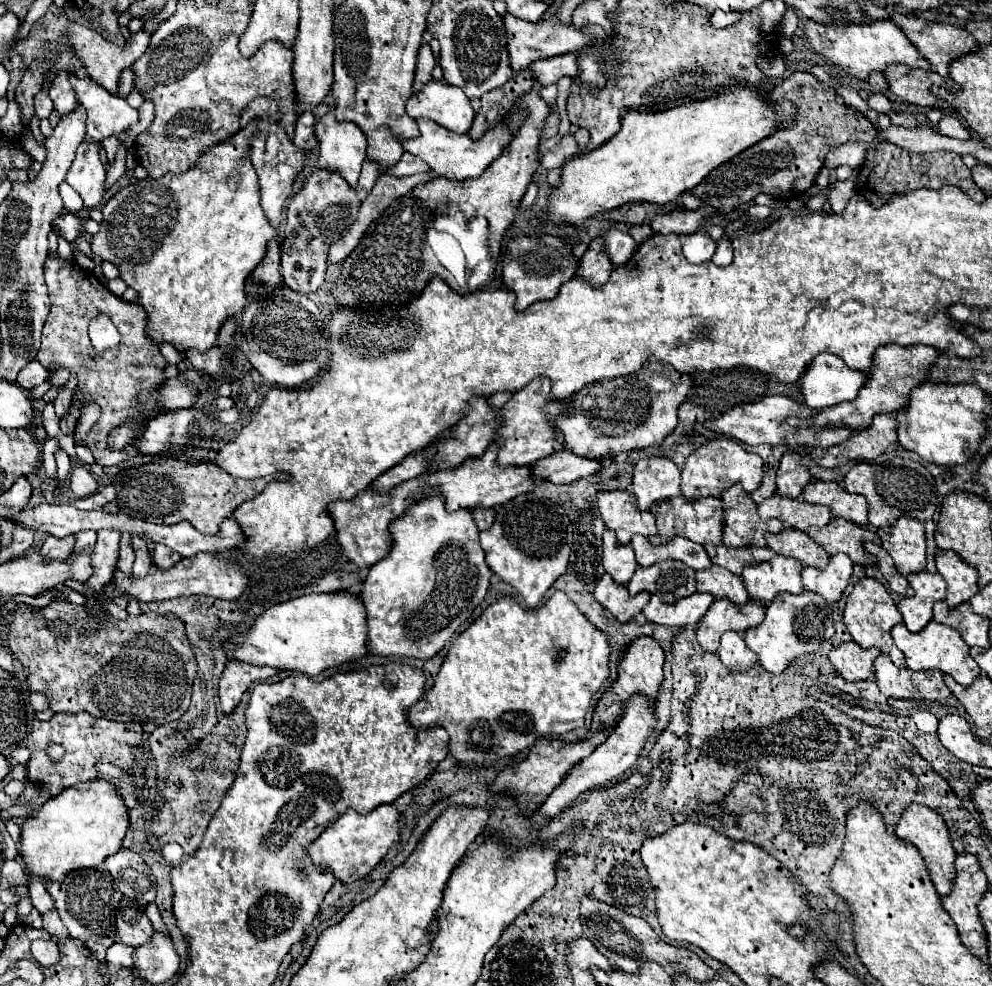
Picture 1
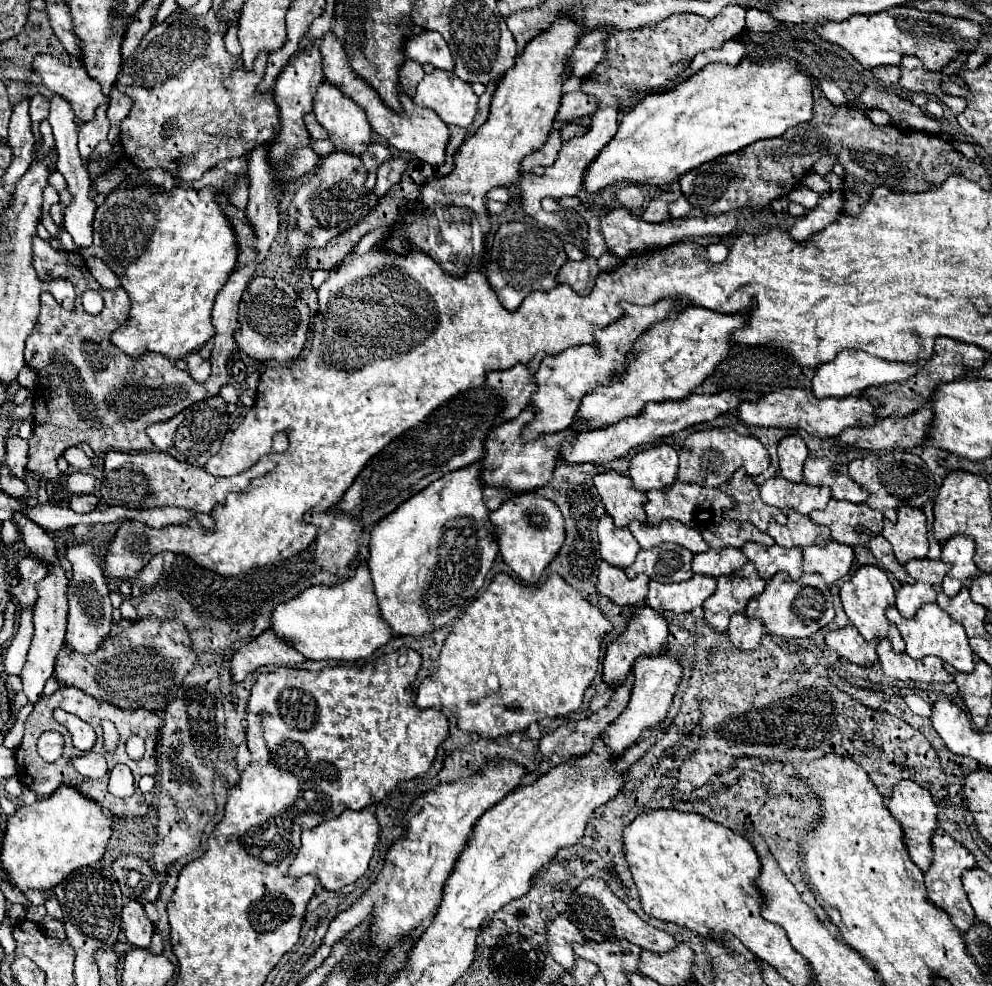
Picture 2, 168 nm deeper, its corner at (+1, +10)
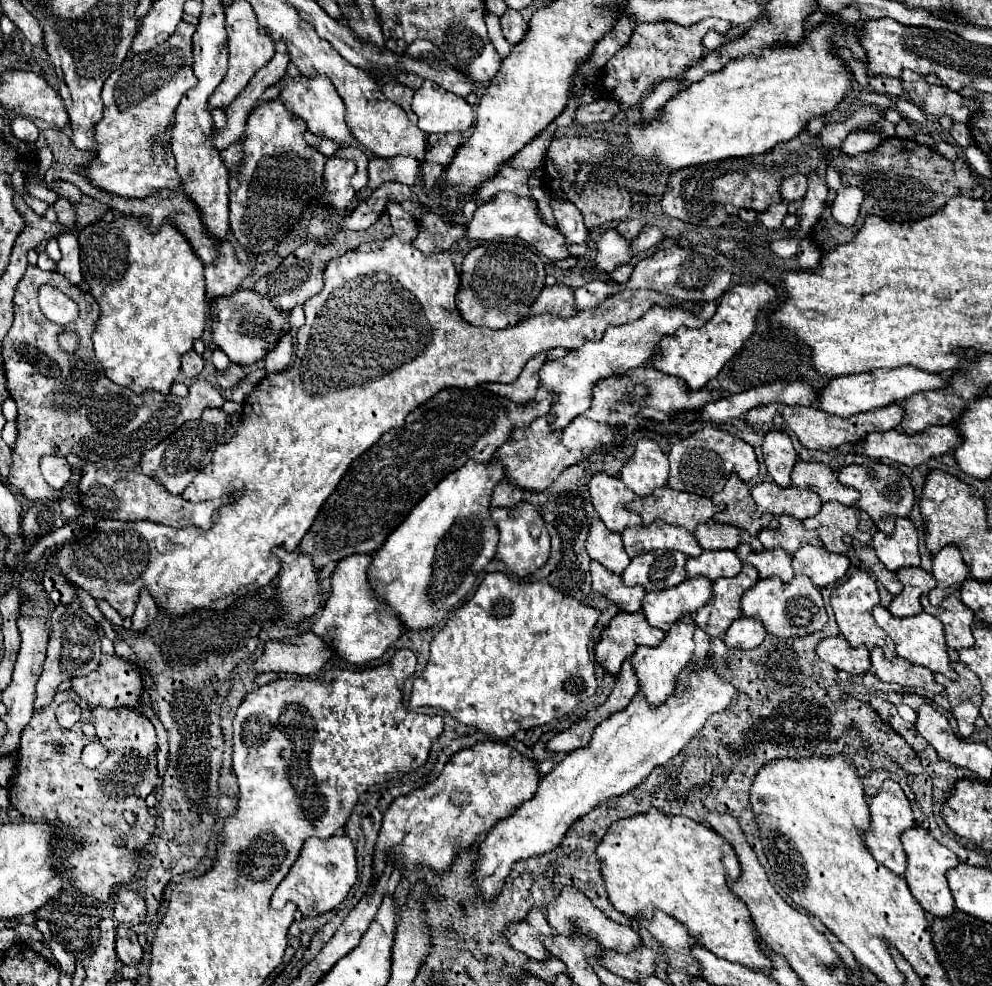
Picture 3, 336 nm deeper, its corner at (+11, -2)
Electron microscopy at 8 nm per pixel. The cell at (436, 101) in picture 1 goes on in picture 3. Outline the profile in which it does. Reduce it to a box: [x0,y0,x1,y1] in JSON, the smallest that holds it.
[411,81,473,135]

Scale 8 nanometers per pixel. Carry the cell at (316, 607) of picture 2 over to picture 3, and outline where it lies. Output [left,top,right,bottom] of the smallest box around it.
[311,555,403,665]

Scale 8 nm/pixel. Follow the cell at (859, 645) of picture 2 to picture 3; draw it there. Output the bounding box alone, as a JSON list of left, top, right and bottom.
[817,637,871,675]

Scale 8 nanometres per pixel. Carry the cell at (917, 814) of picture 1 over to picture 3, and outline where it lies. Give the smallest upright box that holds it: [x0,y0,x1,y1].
[863,779,915,875]

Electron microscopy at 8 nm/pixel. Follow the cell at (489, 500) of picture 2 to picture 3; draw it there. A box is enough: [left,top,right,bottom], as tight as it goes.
[491,479,525,507]

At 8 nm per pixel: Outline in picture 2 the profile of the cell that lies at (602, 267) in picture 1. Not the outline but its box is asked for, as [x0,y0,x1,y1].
[559,255,599,293]

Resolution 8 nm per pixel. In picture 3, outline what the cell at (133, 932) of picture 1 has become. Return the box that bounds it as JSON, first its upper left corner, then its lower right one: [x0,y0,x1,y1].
[115,925,141,965]

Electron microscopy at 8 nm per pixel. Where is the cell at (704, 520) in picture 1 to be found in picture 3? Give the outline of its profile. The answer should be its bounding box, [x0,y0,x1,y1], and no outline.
[629,487,723,531]

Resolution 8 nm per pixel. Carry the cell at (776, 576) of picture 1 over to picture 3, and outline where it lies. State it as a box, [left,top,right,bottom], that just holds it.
[735,543,793,583]

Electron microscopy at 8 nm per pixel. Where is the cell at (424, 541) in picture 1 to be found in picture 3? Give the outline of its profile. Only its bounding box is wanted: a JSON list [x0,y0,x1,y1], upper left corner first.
[369,461,505,629]

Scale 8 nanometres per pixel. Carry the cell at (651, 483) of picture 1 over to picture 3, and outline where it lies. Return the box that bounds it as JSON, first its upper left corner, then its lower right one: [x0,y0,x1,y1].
[619,439,669,495]

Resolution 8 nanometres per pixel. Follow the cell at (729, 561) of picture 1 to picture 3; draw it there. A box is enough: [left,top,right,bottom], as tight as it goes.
[695,519,763,551]

